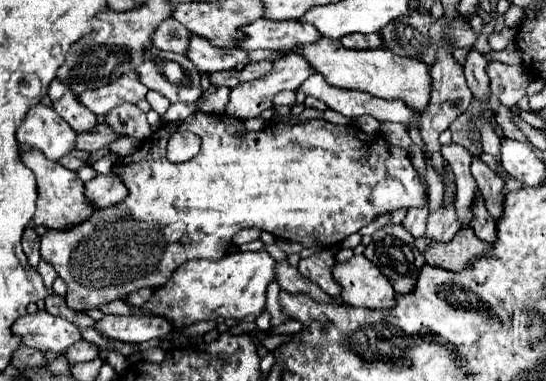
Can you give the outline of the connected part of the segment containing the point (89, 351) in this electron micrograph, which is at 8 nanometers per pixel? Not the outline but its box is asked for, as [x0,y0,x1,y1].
[65,339,99,363]

